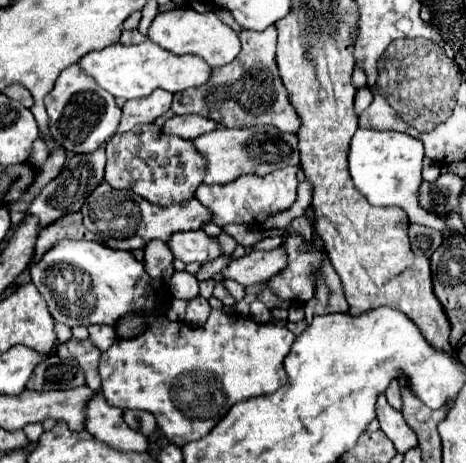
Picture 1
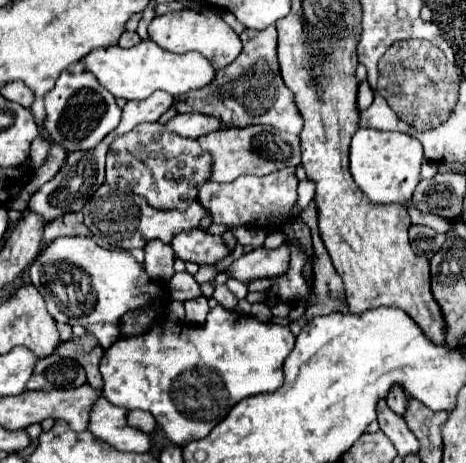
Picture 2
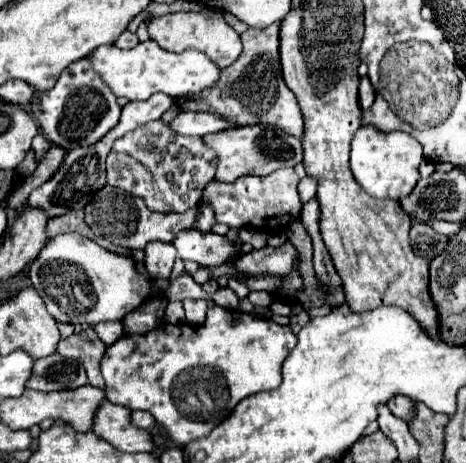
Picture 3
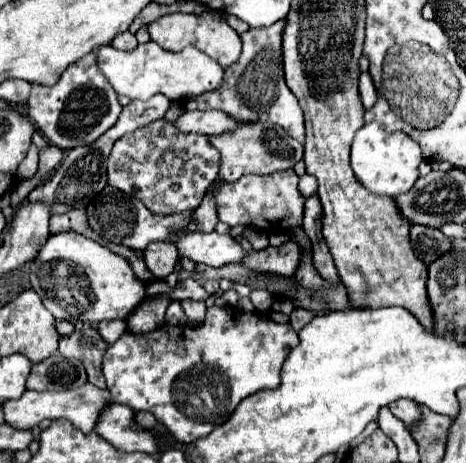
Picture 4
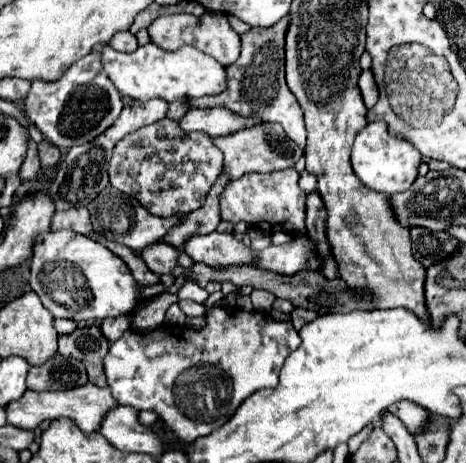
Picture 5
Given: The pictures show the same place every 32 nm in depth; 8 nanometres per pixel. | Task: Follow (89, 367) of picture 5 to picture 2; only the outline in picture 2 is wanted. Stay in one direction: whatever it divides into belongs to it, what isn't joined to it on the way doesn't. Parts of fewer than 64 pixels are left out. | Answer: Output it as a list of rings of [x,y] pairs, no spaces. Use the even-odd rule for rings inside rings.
[[[88,332],[86,336],[82,338],[76,338],[72,336],[70,340],[66,342],[60,342],[56,352],[64,358],[74,358],[74,360],[80,360],[80,364],[84,366],[86,370],[86,376],[88,376],[88,384],[92,388],[102,388],[102,376],[100,376],[100,370],[98,370],[98,364],[100,364],[100,358],[104,354],[104,348],[98,344],[98,340],[94,338],[92,332]]]

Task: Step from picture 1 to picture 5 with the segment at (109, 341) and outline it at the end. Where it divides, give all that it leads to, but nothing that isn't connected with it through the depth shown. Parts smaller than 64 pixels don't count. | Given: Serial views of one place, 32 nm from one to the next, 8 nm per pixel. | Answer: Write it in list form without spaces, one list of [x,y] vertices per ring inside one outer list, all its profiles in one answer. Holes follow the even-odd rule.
[[[124,314],[124,316],[118,316],[118,318],[106,318],[102,322],[102,332],[104,336],[110,340],[110,342],[116,342],[126,330],[130,330],[132,326],[132,314]]]

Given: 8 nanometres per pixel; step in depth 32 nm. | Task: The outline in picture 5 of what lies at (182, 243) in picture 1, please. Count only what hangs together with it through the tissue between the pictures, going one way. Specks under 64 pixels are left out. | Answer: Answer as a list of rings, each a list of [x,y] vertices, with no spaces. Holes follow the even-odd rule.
[[[212,232],[206,236],[192,236],[184,244],[184,252],[194,262],[204,262],[214,268],[244,266],[254,262],[254,250],[244,246],[232,234]]]

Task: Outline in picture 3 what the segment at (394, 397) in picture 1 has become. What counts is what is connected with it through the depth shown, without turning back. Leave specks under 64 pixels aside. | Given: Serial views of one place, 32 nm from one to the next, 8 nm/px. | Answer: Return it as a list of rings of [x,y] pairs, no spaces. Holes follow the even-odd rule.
[[[398,396],[396,400],[390,400],[388,402],[388,408],[398,416],[402,418],[404,422],[410,422],[414,416],[416,416],[416,406],[412,400],[404,398],[404,396]]]

